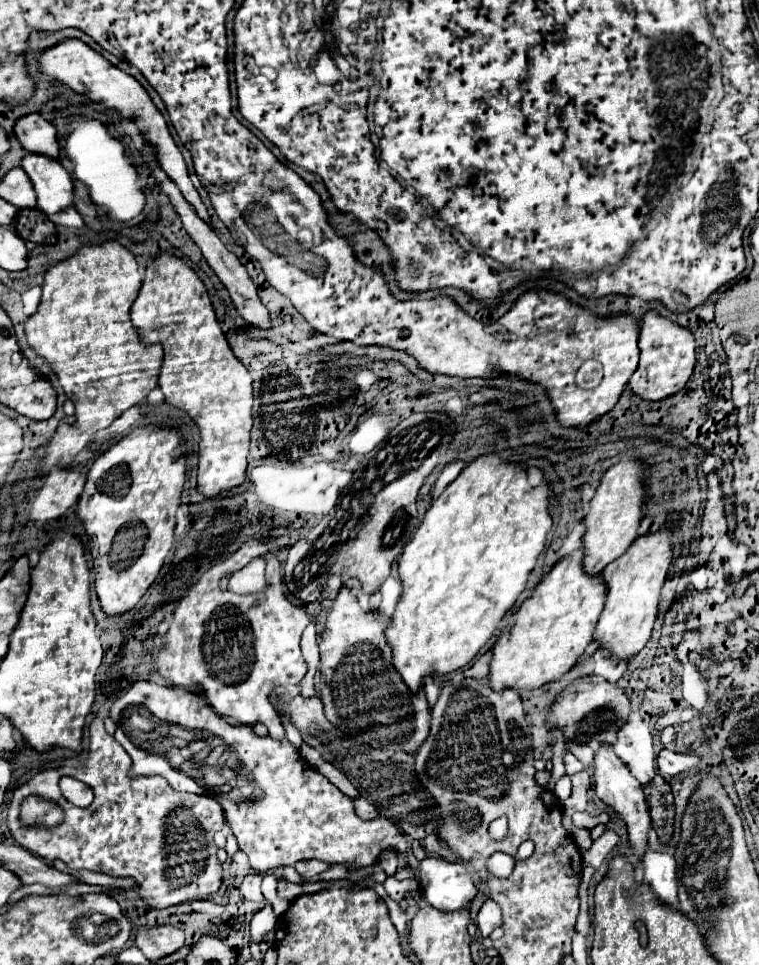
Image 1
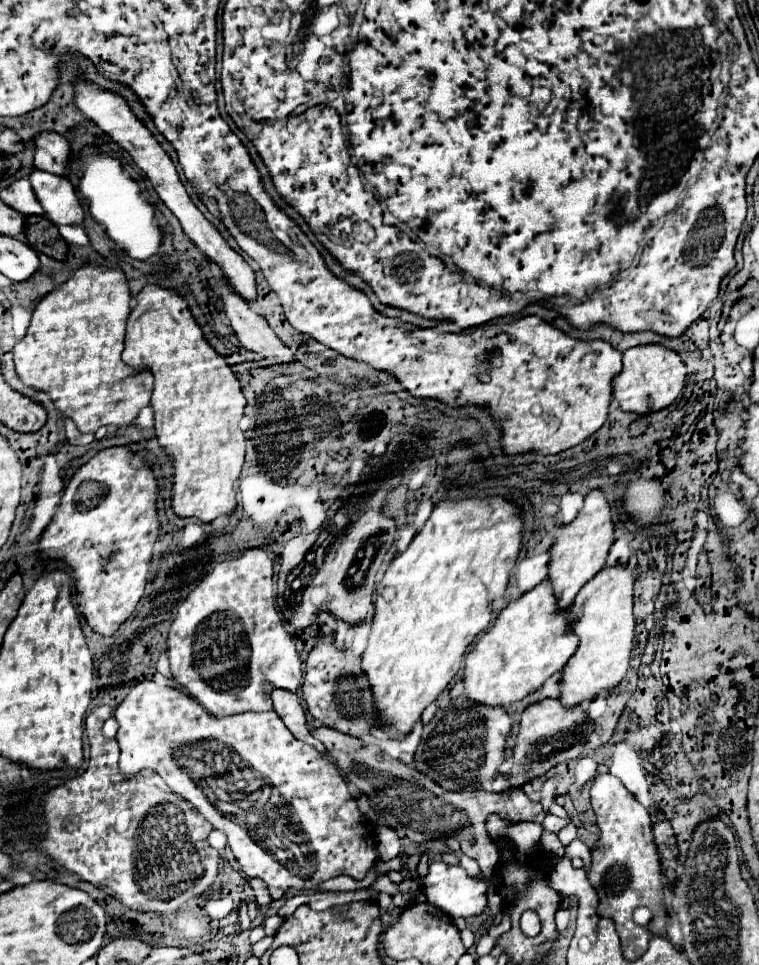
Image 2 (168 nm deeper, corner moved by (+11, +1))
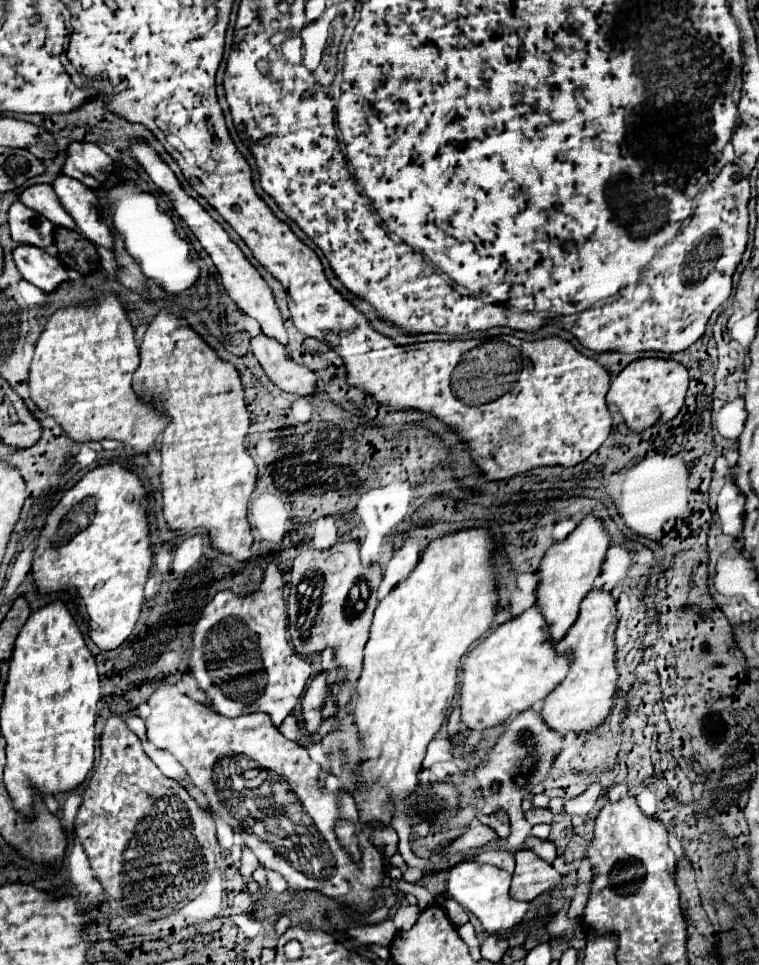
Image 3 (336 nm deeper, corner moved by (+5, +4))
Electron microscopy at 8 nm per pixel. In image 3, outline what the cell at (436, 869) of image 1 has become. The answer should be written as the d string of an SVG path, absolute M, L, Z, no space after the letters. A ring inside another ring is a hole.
M458 863L448 873L448 895L462 905L468 913L476 915L482 927L490 933L504 931L520 923L528 911L528 903L516 901L510 897L510 873L494 867L494 865L480 865L480 863Z

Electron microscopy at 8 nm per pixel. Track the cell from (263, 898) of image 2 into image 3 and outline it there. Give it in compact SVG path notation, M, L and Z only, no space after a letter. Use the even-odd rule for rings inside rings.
M268 871L266 873L266 881L268 881L268 887L270 887L270 891L272 893L282 893L282 891L286 891L286 881L282 879L282 877L278 877L278 873L274 873L274 871Z

